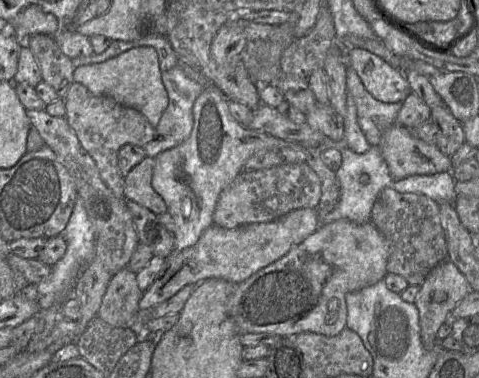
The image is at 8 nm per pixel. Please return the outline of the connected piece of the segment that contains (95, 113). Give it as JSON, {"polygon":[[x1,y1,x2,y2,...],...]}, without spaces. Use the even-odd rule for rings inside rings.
{"polygon":[[79,83,71,85,64,103,65,118,82,147,95,161,103,182,116,197,125,198,124,178,117,165,118,152,124,145,145,146,155,139,156,128,139,111,125,107,108,96,96,96]]}

